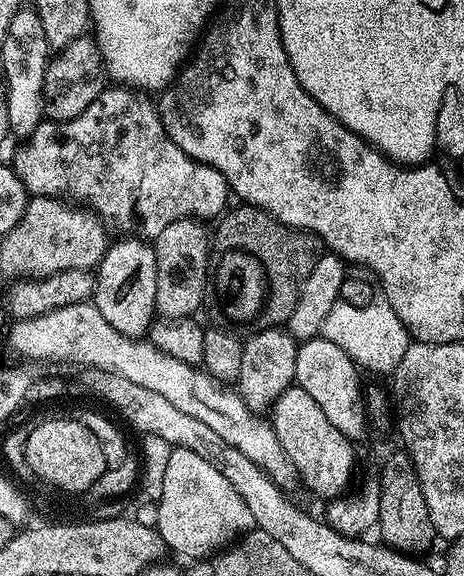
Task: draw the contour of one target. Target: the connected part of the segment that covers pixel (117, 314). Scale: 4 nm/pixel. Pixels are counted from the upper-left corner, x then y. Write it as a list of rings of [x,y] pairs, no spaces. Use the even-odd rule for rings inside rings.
[[[118,238],[109,245],[104,258],[98,263],[94,281],[93,304],[104,314],[108,326],[131,338],[142,338],[151,331],[156,319],[156,254],[153,247],[142,238]]]

